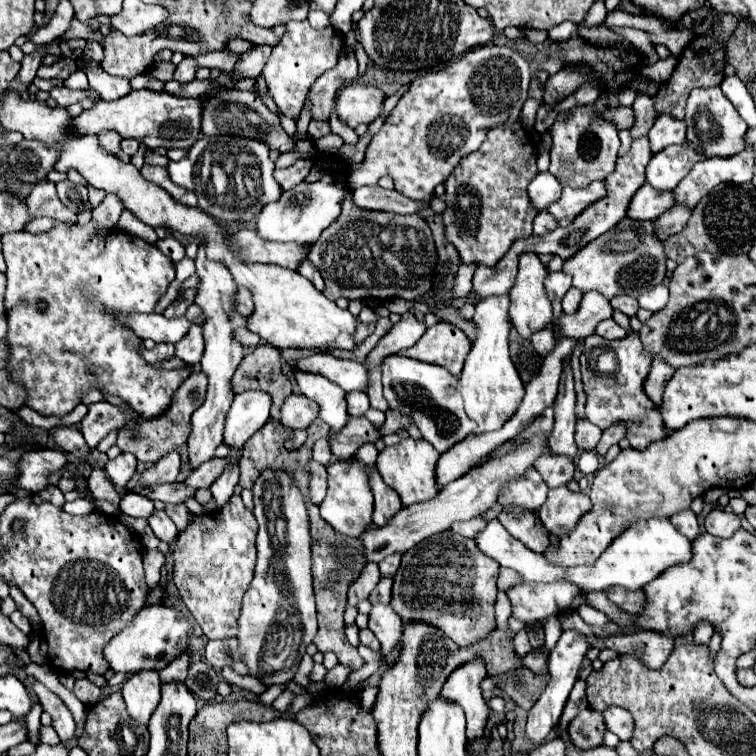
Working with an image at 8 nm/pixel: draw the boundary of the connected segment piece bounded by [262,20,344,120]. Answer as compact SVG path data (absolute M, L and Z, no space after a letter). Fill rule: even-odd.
M308 20L286 24L284 36L272 48L272 54L262 72L268 92L274 98L274 102L282 114L286 114L294 120L300 116L302 100L306 98L310 86L316 82L316 78L320 78L324 72L328 72L336 66L336 60L338 60L342 48L344 48L344 34L336 32L330 26L322 28L322 30L314 30L308 24Z

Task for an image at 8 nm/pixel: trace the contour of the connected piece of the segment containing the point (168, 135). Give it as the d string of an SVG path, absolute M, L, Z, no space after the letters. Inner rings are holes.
M132 90L128 96L114 102L98 100L90 110L72 118L70 136L88 136L100 130L116 130L122 138L134 138L150 150L158 148L190 148L200 138L202 98L178 98L168 92ZM162 130L162 134L160 134Z

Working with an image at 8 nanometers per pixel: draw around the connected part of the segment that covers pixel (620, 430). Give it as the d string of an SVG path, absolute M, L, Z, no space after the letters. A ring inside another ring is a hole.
M616 422L616 424L612 424L610 428L606 428L604 434L602 434L602 440L600 440L598 446L596 446L596 452L598 452L600 456L604 456L610 446L618 444L618 442L626 436L626 426L628 426L626 422Z

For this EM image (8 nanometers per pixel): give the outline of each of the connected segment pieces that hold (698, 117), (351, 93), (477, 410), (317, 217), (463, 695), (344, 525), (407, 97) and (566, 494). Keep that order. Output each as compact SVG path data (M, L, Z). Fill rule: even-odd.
M720 86L712 88L694 88L688 96L686 104L686 124L688 132L686 138L702 150L704 156L732 156L744 150L744 134L748 130L746 122L740 118L732 102L724 96Z
M352 82L344 86L336 98L338 118L350 128L356 128L358 124L370 124L380 114L384 98L384 92L376 86Z
M488 296L480 304L476 304L476 312L472 318L476 326L476 340L466 356L464 370L460 374L460 390L464 396L466 412L470 418L476 420L478 428L476 434L498 430L512 412L518 410L518 404L524 396L524 384L510 360L510 330L512 330L512 318L510 318L510 296Z
M324 174L318 182L302 182L296 188L282 192L280 200L266 204L256 218L256 234L268 242L296 242L300 246L314 244L322 230L336 220L340 214L340 204L348 192L346 180L340 174Z
M476 656L472 662L462 664L456 668L444 688L442 696L460 704L464 714L466 714L466 736L468 740L480 738L490 714L490 708L486 706L482 698L482 688L480 682L486 678L486 664L480 656Z
M334 462L328 466L328 494L320 504L320 516L340 534L358 536L372 522L372 492L368 488L368 476L362 466L352 462Z
M486 44L470 50L454 64L446 66L440 72L428 72L422 78L416 78L410 84L410 90L398 100L396 108L388 116L386 124L372 136L372 142L366 148L365 158L361 163L350 166L348 186L352 190L364 184L376 184L380 176L392 176L394 186L408 198L432 198L434 188L446 182L448 174L454 170L458 160L474 150L486 140L486 134L494 126L508 124L516 120L522 110L522 104L528 98L530 84L530 64L508 46Z
M566 486L552 488L548 492L548 500L538 510L540 520L550 530L550 534L558 534L564 528L572 528L578 518L590 510L590 498L582 492L570 492Z

